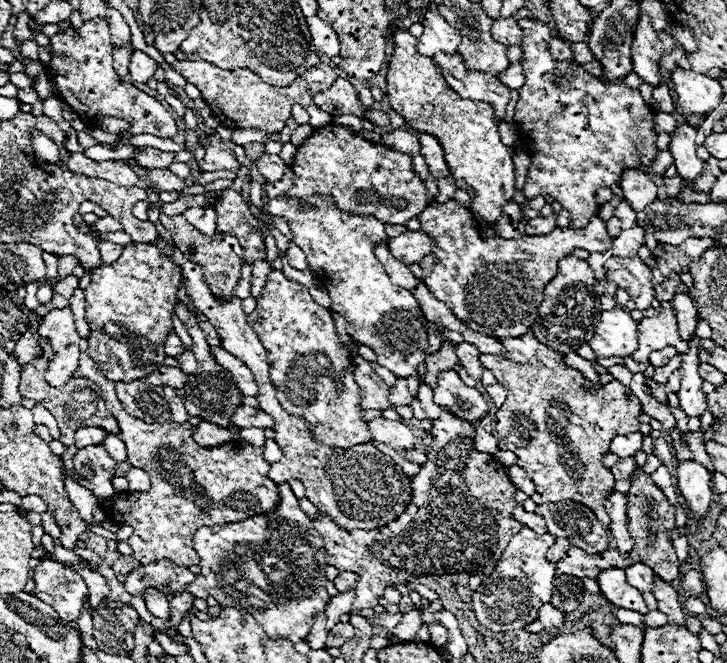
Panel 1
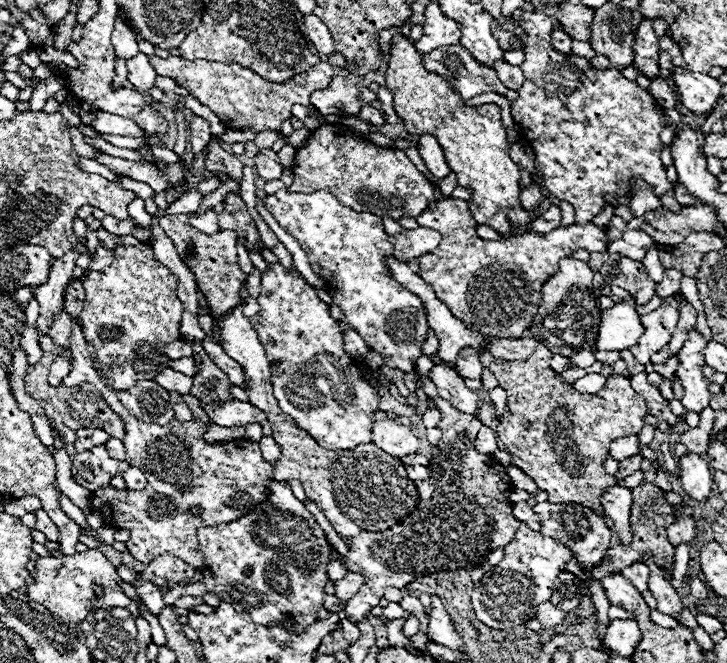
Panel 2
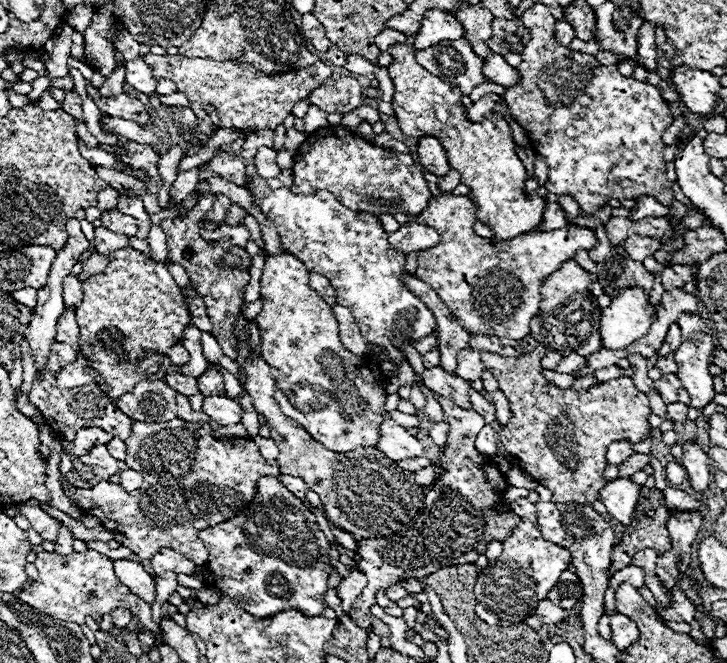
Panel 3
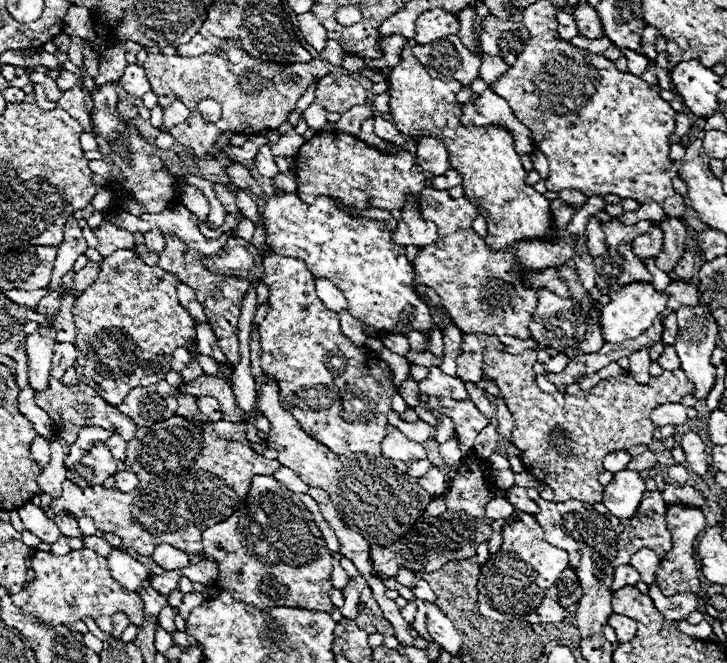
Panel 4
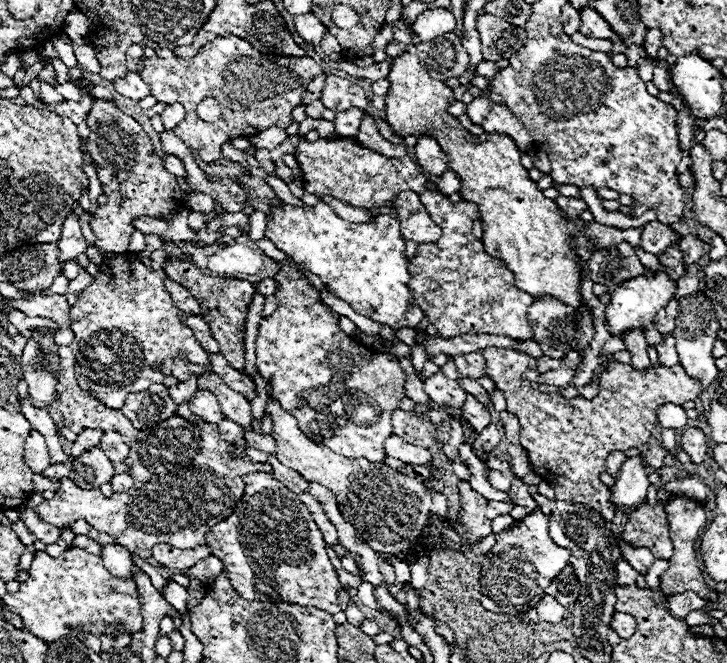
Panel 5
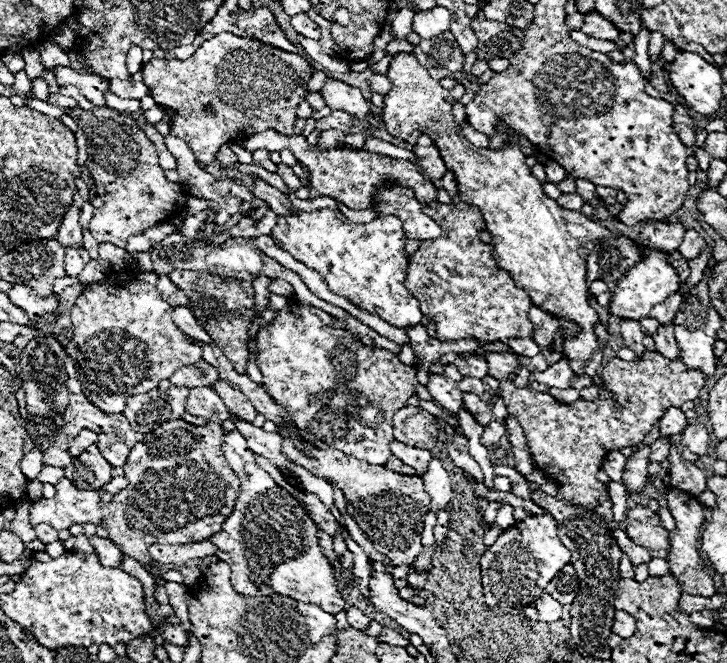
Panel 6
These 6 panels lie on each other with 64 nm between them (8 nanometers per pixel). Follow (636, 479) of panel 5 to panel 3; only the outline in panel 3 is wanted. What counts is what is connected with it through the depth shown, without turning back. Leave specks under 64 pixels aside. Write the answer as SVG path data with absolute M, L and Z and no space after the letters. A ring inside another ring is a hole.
M630 476L616 478L602 488L600 502L606 506L608 514L614 520L628 526L632 512L634 512L634 506L638 502L638 490L640 490L640 486L636 486Z

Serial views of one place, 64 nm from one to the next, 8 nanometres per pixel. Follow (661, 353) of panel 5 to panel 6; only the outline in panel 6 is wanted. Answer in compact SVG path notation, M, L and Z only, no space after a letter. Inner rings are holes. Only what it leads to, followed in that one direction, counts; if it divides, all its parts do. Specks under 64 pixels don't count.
M672 324L670 326L660 326L658 334L654 336L654 342L658 346L658 352L668 356L668 360L676 360L678 358L678 348L676 348L676 342L674 342Z

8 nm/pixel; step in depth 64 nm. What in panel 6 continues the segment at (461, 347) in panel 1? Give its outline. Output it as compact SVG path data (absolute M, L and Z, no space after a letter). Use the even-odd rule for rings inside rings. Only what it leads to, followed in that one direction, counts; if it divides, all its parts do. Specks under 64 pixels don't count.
M460 356L460 358L456 358L454 364L456 364L458 372L462 372L462 376L470 376L470 378L488 376L488 366L482 356Z

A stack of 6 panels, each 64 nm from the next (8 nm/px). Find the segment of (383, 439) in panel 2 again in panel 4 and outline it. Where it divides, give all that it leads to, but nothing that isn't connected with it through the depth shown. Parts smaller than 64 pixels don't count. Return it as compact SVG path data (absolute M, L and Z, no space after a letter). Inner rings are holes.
M388 424L388 432L386 438L380 444L382 454L390 460L422 460L426 458L426 450L422 444L414 444L412 440L406 440L406 436L402 436L402 432L398 432L398 428L394 428L392 424Z

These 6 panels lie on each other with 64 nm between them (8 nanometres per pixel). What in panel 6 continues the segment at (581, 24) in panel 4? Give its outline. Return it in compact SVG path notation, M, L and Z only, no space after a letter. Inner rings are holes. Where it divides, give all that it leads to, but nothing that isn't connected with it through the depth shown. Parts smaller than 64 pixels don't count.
M588 12L584 14L584 24L580 28L584 34L592 36L592 38L600 38L600 40L616 40L620 36L620 32L614 28L614 24L610 24L606 18L598 16L596 12Z

